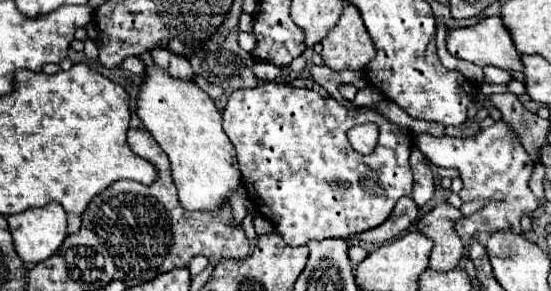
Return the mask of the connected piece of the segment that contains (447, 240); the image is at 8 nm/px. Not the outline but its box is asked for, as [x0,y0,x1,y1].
[416,203,464,273]

